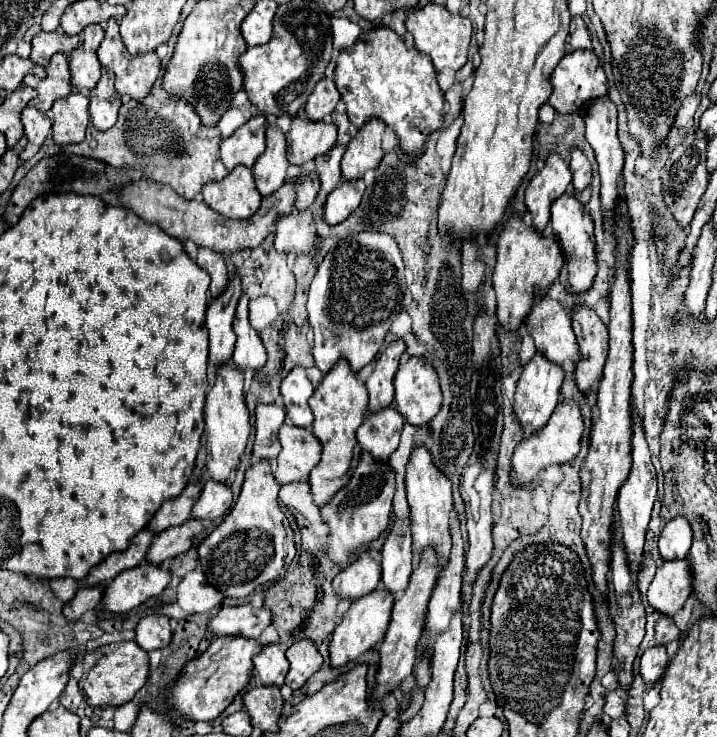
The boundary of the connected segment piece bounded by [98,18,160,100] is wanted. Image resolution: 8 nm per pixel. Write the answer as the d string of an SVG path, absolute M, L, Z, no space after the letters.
M114 18L108 20L106 36L98 48L98 58L104 68L116 74L116 92L120 96L144 100L160 76L160 60L156 52L132 56L120 38L118 22Z

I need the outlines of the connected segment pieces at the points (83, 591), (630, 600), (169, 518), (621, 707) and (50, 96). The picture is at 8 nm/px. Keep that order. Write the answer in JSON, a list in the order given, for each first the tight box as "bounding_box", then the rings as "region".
[{"bounding_box":[62,586,102,620],"region":[[[88,586],[88,588],[80,588],[74,598],[64,606],[62,614],[66,614],[66,618],[70,620],[78,620],[84,612],[94,610],[102,600],[102,588],[100,586]]]},{"bounding_box":[610,540,646,690],"region":[[[614,540],[612,546],[612,586],[614,586],[614,594],[610,598],[610,610],[612,610],[612,620],[616,624],[616,640],[614,640],[614,656],[616,656],[616,664],[614,664],[614,674],[618,676],[618,682],[622,684],[624,690],[630,688],[632,684],[632,662],[636,658],[638,646],[644,638],[644,624],[646,624],[646,614],[644,614],[644,606],[640,602],[640,592],[638,586],[632,580],[632,570],[626,564],[626,554],[622,550],[620,540]]]},{"bounding_box":[148,478,204,534],"region":[[[204,478],[196,484],[196,482],[190,482],[180,498],[172,498],[172,500],[166,500],[160,510],[154,514],[154,518],[148,522],[148,530],[154,530],[154,534],[158,532],[164,532],[166,528],[172,528],[172,526],[180,526],[182,522],[186,522],[190,518],[190,510],[192,510],[192,504],[198,500],[200,496],[200,490],[204,486]]]},{"bounding_box":[604,692,626,718],"region":[[[608,692],[606,704],[604,704],[604,714],[608,714],[610,718],[626,716],[626,702],[620,692]]]},{"bounding_box":[24,54,70,112],"region":[[[54,54],[50,64],[46,66],[46,78],[38,80],[34,76],[26,76],[24,84],[32,86],[38,96],[28,102],[28,106],[34,106],[42,112],[48,112],[58,98],[66,98],[70,94],[70,70],[68,70],[68,58],[64,54]]]}]

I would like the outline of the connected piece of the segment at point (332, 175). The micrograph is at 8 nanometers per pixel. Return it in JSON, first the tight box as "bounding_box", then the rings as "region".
{"bounding_box":[312,146,344,220],"region":[[[334,146],[328,154],[322,154],[322,156],[314,158],[316,172],[318,172],[318,178],[320,178],[320,192],[318,192],[316,202],[312,204],[316,220],[322,220],[322,210],[324,210],[326,196],[342,182],[342,176],[340,176],[342,154],[344,154],[344,146]]]}

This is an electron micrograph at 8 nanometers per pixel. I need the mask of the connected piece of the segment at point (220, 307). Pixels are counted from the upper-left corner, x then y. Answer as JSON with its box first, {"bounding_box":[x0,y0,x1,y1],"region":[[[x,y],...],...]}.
{"bounding_box":[206,278,242,368],"region":[[[232,278],[226,292],[216,298],[206,310],[206,328],[210,332],[210,356],[208,362],[214,368],[220,368],[230,362],[236,334],[232,330],[232,320],[236,312],[238,298],[242,294],[240,280]]]}

